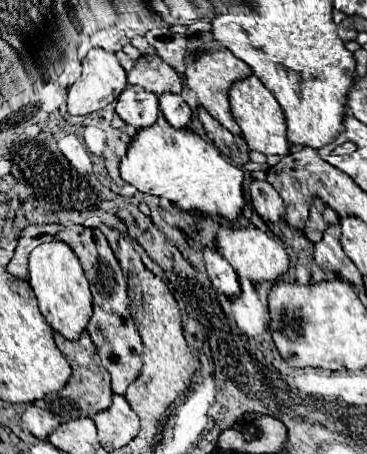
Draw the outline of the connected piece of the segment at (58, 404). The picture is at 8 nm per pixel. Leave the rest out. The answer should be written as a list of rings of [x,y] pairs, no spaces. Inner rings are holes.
[[[54,332],[54,340],[58,350],[66,356],[66,360],[72,366],[72,376],[68,380],[68,384],[60,390],[48,396],[48,408],[58,416],[60,422],[68,422],[74,418],[94,418],[94,414],[106,410],[112,402],[112,388],[110,388],[110,374],[106,372],[106,368],[100,362],[98,350],[94,346],[94,342],[90,340],[88,332],[84,332],[78,340],[66,340],[64,336],[60,336],[58,332]]]

